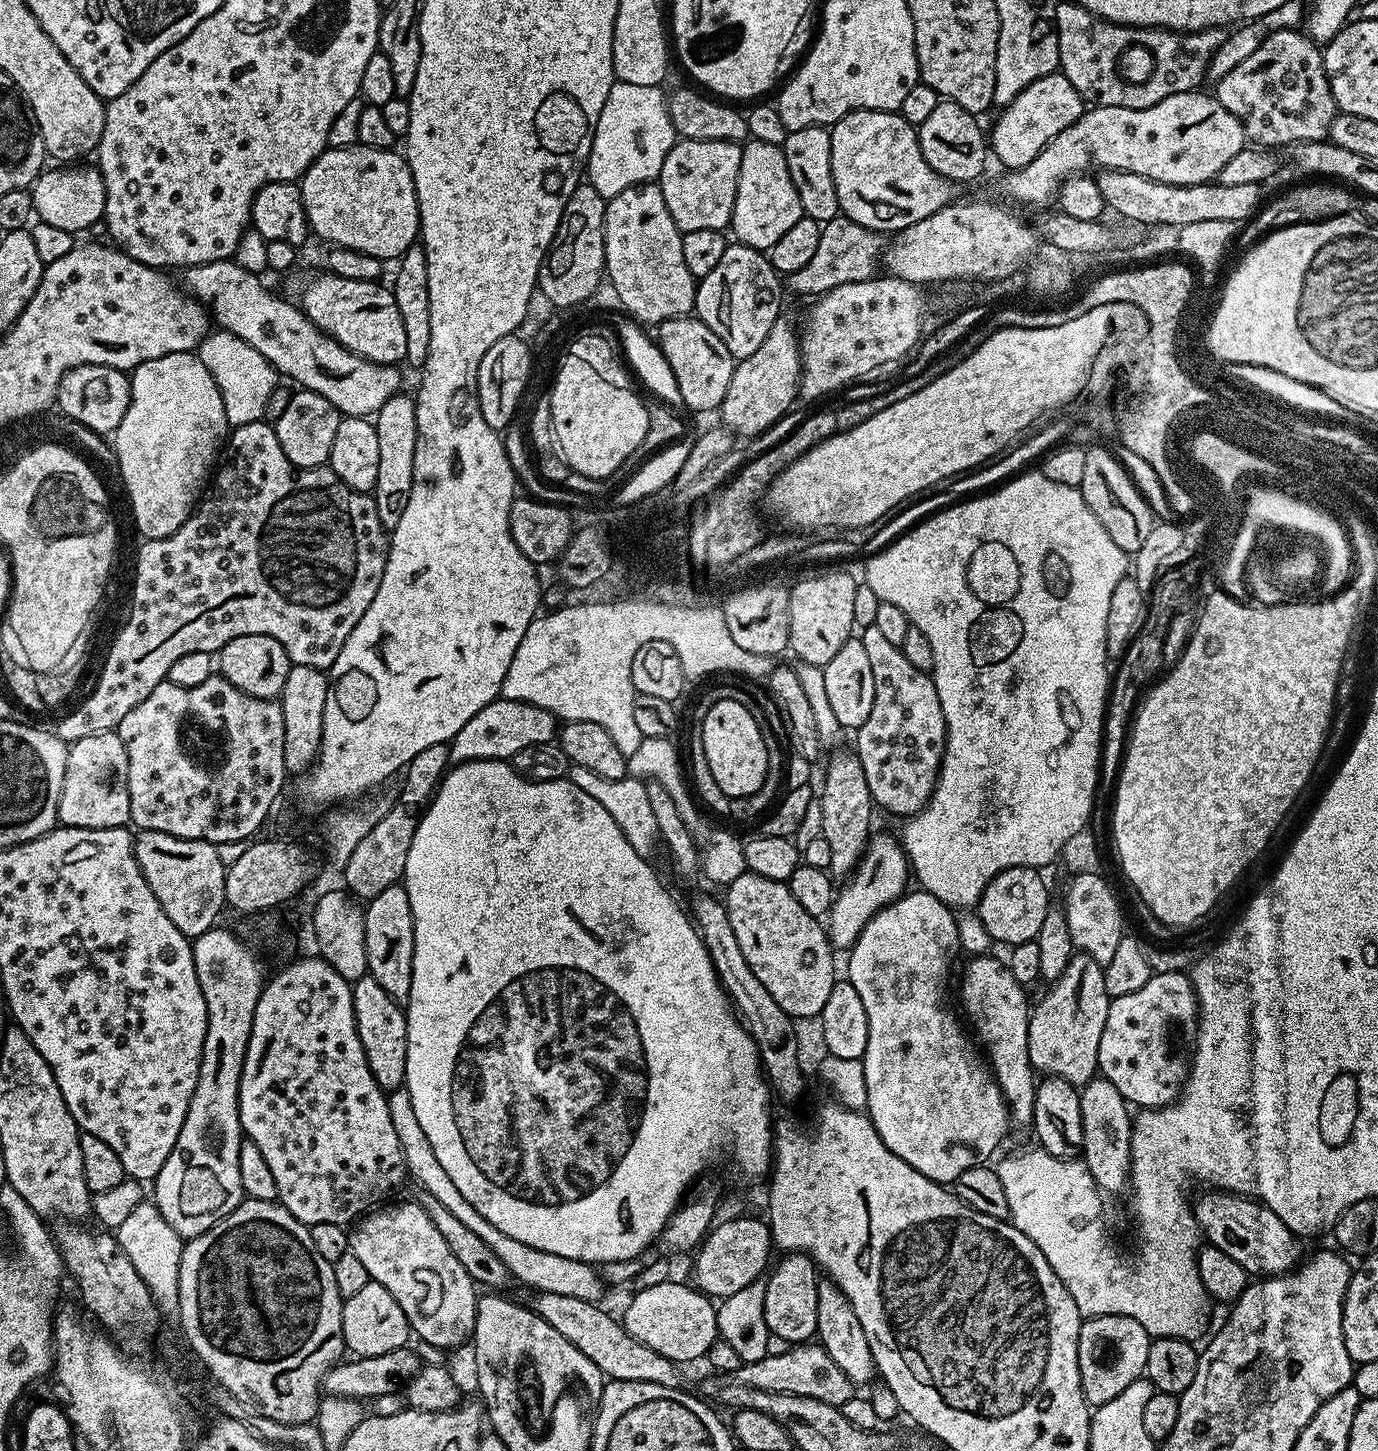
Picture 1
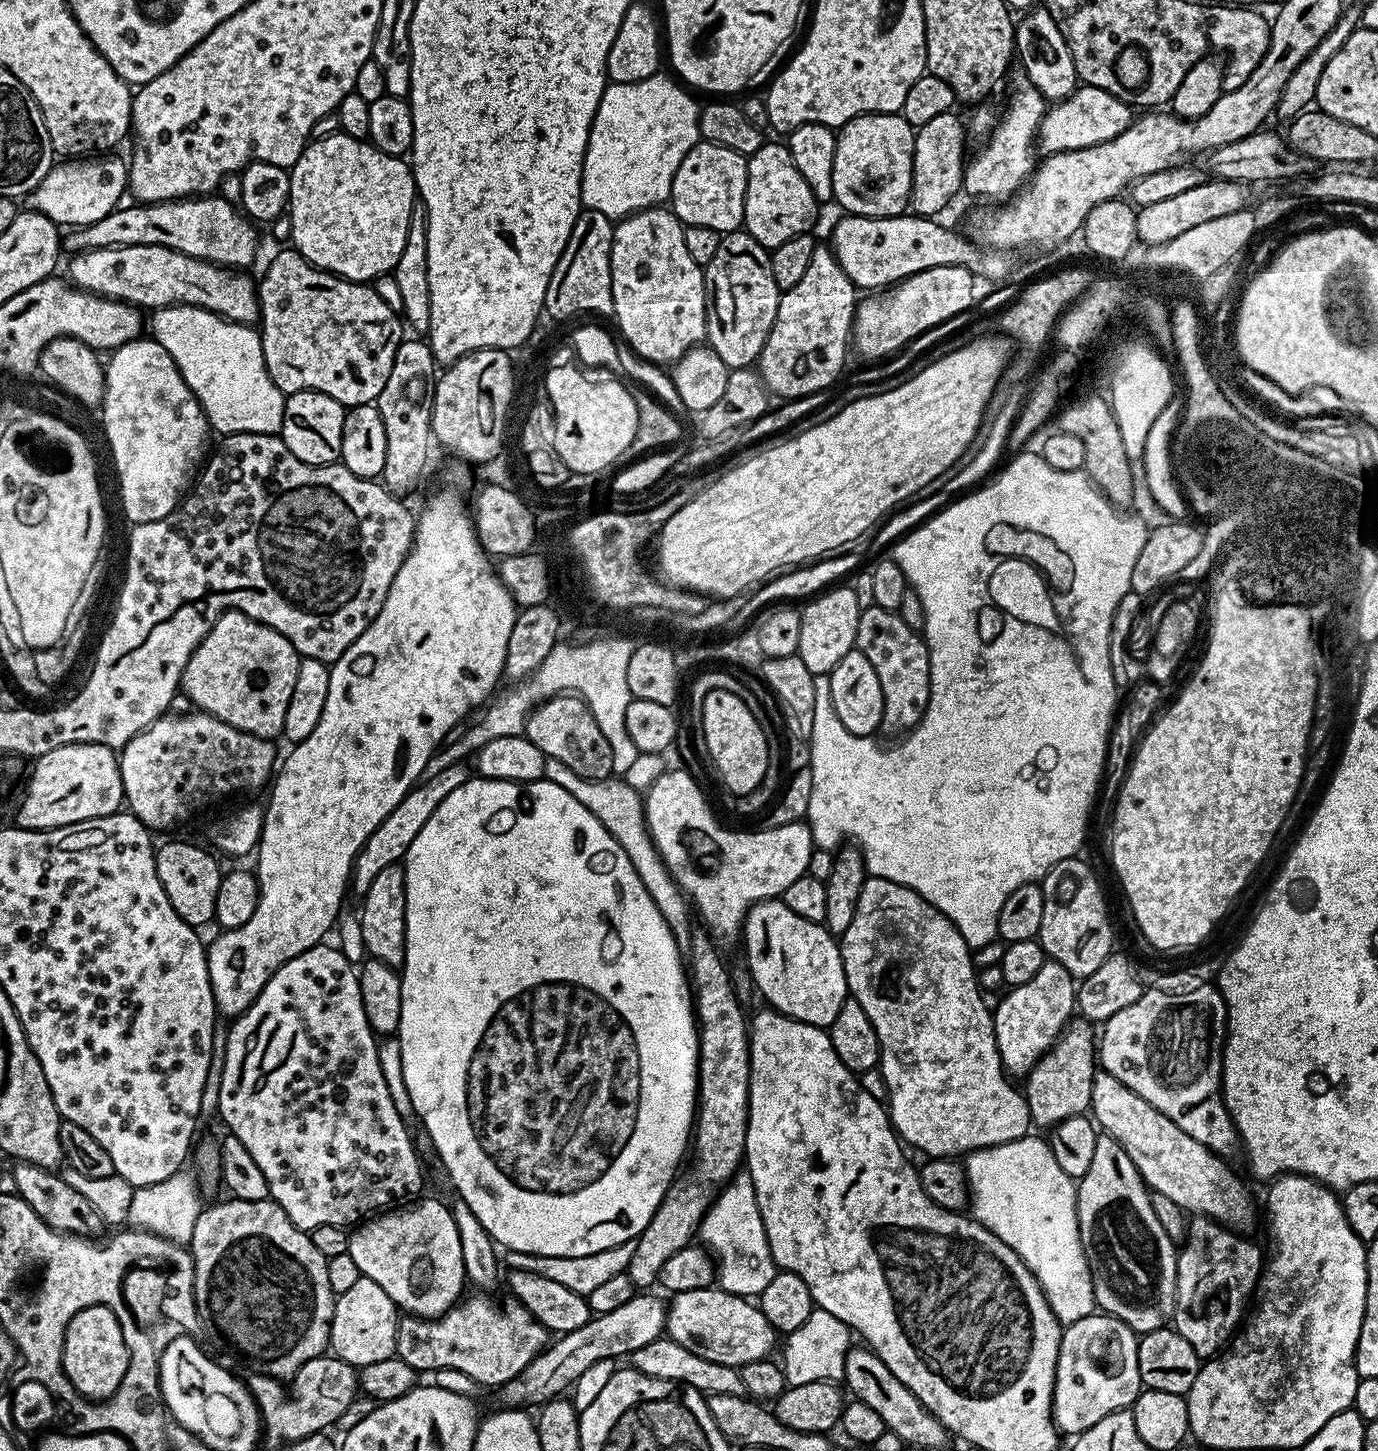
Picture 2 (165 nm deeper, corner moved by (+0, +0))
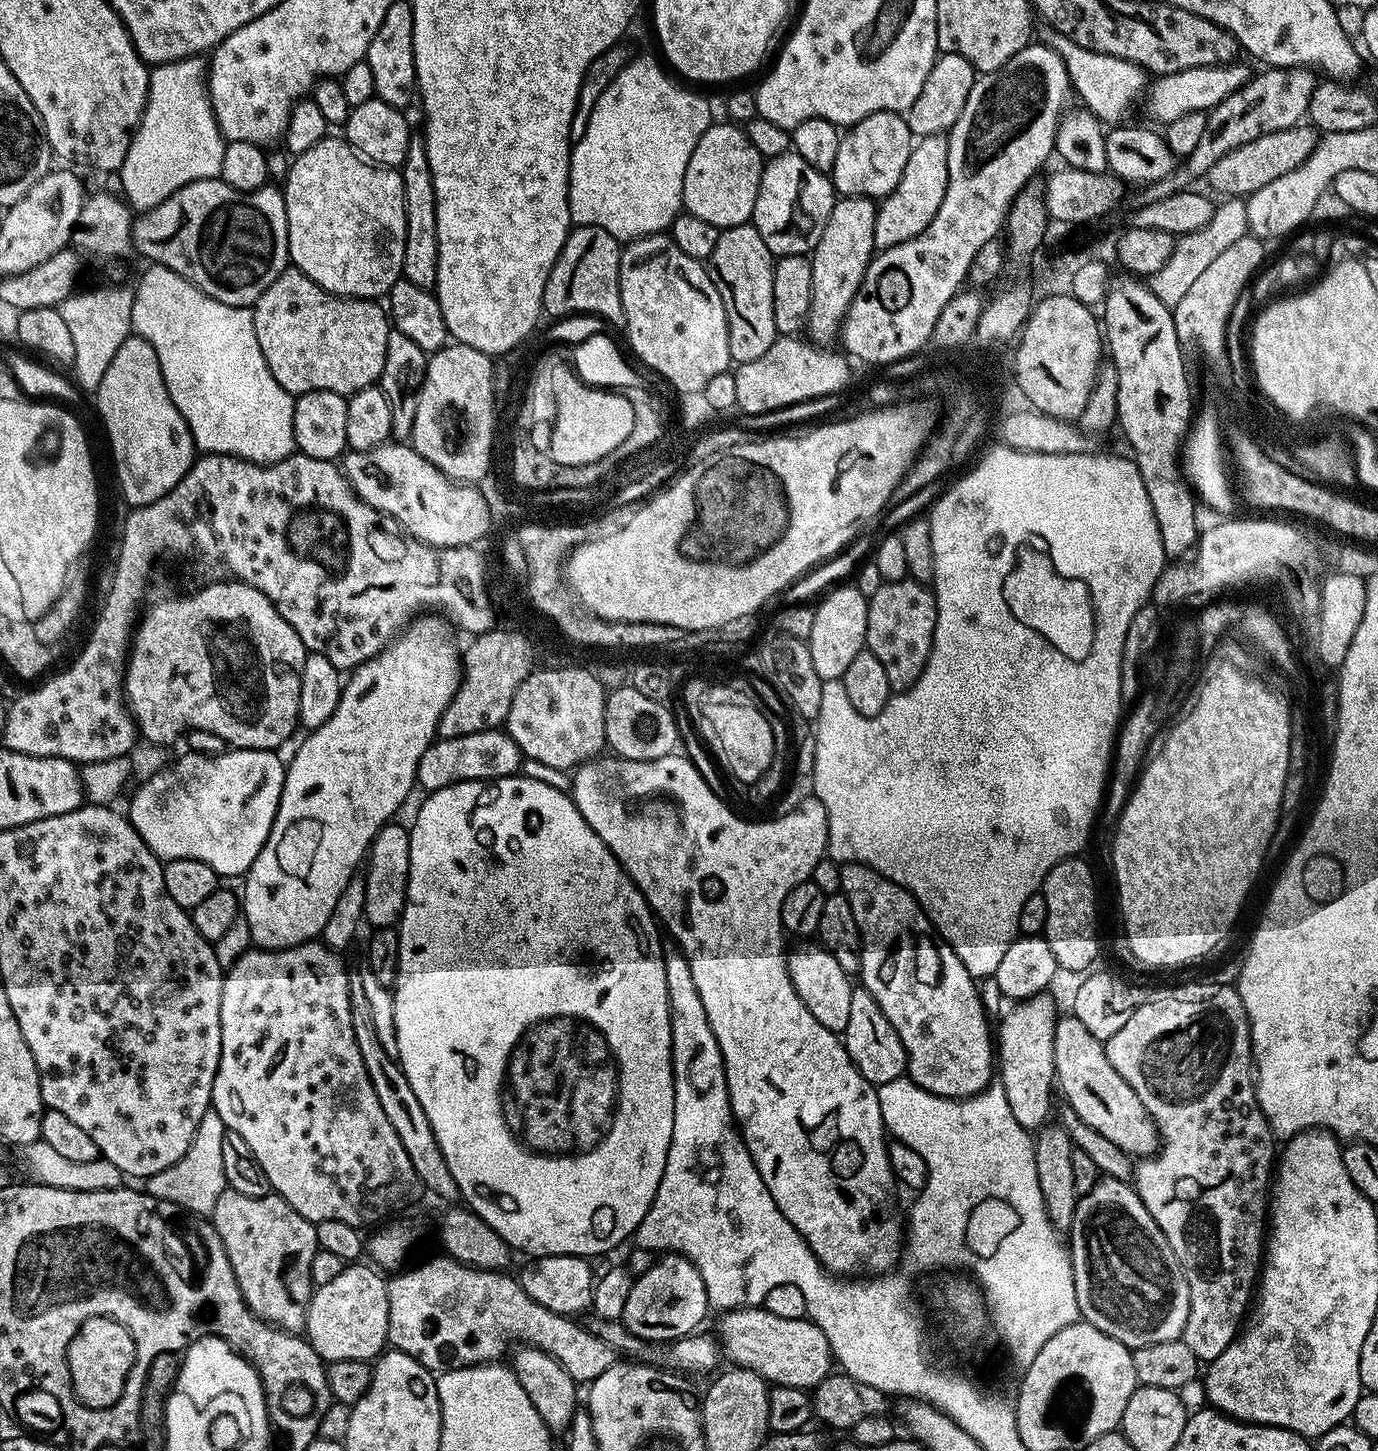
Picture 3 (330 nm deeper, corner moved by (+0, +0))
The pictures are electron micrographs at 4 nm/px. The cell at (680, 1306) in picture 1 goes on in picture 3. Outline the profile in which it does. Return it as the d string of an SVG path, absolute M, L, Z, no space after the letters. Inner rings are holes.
M762 1306L733 1308L721 1316L718 1343L723 1355L727 1359L729 1356L735 1367L758 1373L769 1385L814 1390L833 1371L830 1342L826 1342L824 1331L807 1318L778 1318Z

